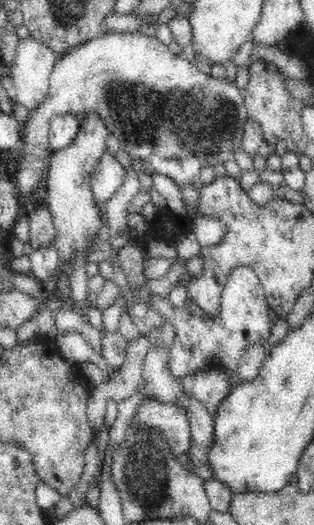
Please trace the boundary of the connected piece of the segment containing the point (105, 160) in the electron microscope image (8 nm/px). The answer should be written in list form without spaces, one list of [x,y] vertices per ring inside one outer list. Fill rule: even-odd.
[[[108,152],[104,153],[90,176],[94,199],[107,202],[119,191],[126,179],[127,169],[116,160],[115,156]]]

